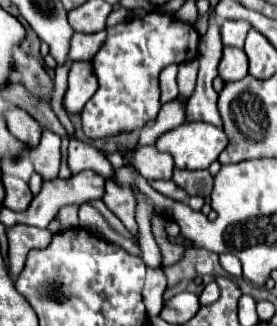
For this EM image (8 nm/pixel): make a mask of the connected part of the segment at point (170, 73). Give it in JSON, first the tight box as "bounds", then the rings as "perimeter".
{"bounds":[159,64,179,102],"perimeter":[[[171,64],[163,68],[159,76],[159,86],[161,86],[161,102],[169,102],[173,94],[179,94],[177,90],[177,64]]]}

